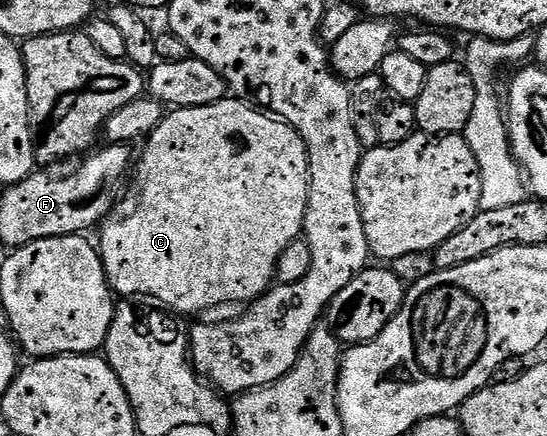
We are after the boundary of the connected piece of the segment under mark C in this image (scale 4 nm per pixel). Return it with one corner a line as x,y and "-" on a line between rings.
228,96
224,98
223,101
218,102
217,104
209,104
205,108
184,106
182,108
172,109
170,113
164,117
163,123
151,133
150,138
146,139
144,146
147,147
143,150
143,159
141,159
140,162
138,159
137,162
137,170
139,166
139,182
143,185
143,195
139,198
139,207
137,207
128,218
123,218
120,222
108,221
106,223
108,226
105,227
106,225
104,225
102,227
102,230
104,229
103,235
101,235
100,238
97,238
97,249
99,255
103,257
103,267
107,273
108,286
111,287
116,295
123,294
119,296
122,296
127,300
135,300
135,297
137,297
138,294
143,298
152,298
152,300
155,301
152,303
158,304
160,307
166,308
168,311
174,312
179,316
184,316
183,314
203,314
206,310
213,309
214,306
225,305
226,302
244,302
244,304
250,304
262,298
268,290
272,289
273,283
276,281
279,262
282,260
283,253
291,244
300,241
301,235
303,234
303,221
307,215
307,195
311,193
311,169
307,163
307,149
298,132
296,132
293,127
287,125
286,122
272,116
270,113
264,112
264,114
262,114
261,111
254,110
251,106
246,106
246,104
243,103
243,100
240,100
238,97

